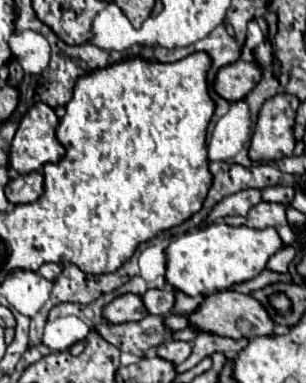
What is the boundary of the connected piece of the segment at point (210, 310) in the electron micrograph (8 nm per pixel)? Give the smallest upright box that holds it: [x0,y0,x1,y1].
[189,290,273,340]

